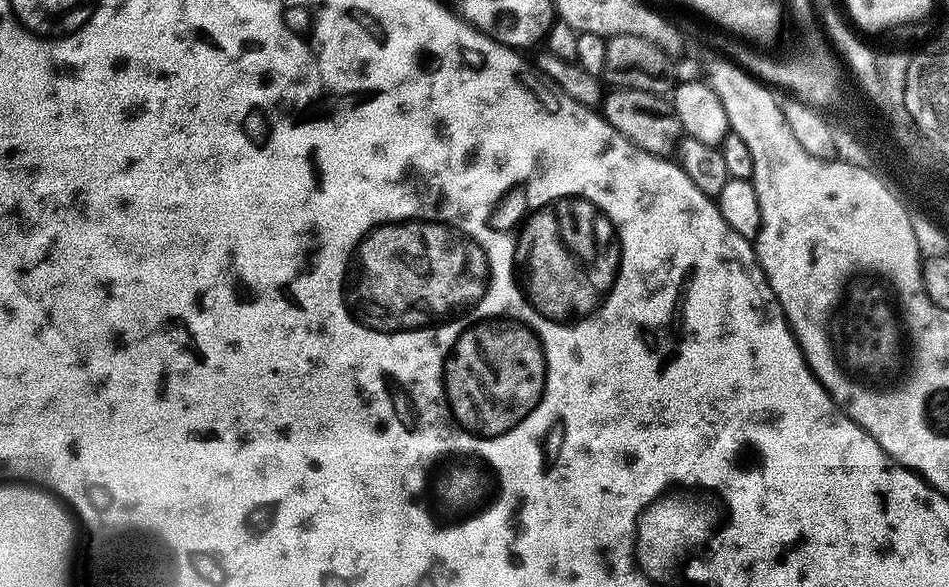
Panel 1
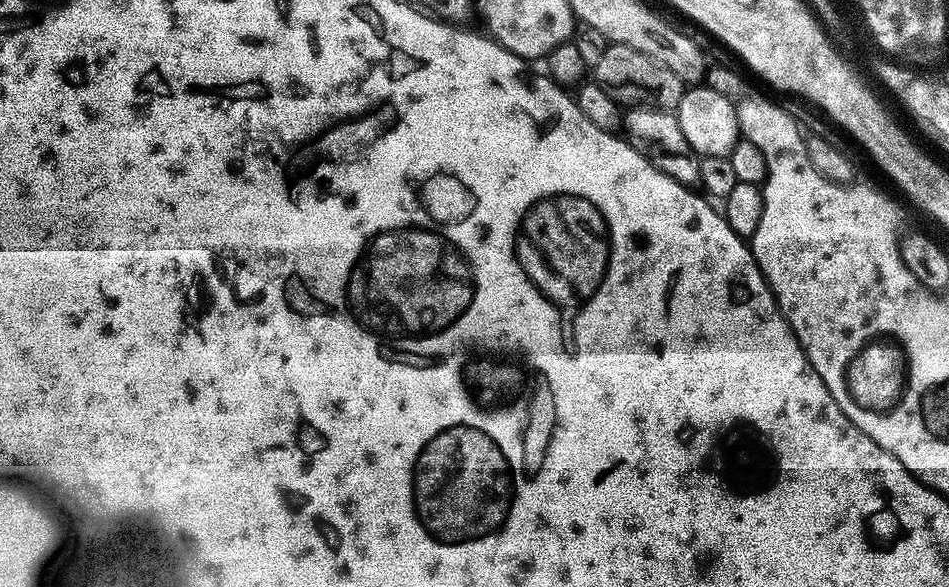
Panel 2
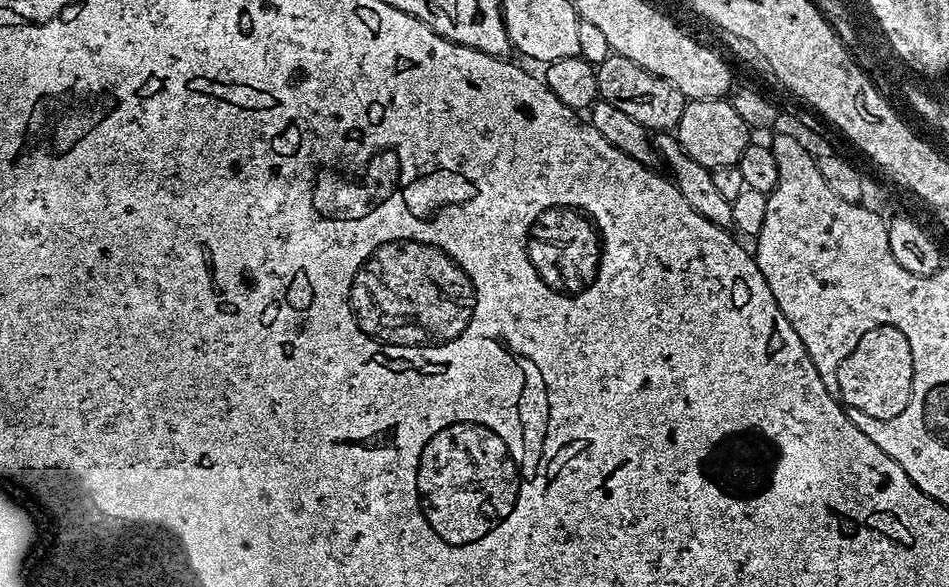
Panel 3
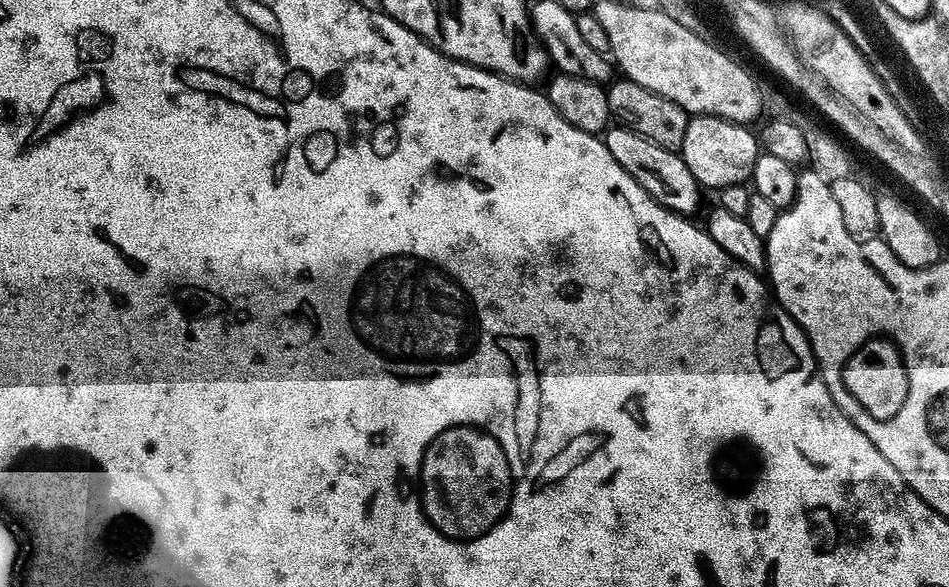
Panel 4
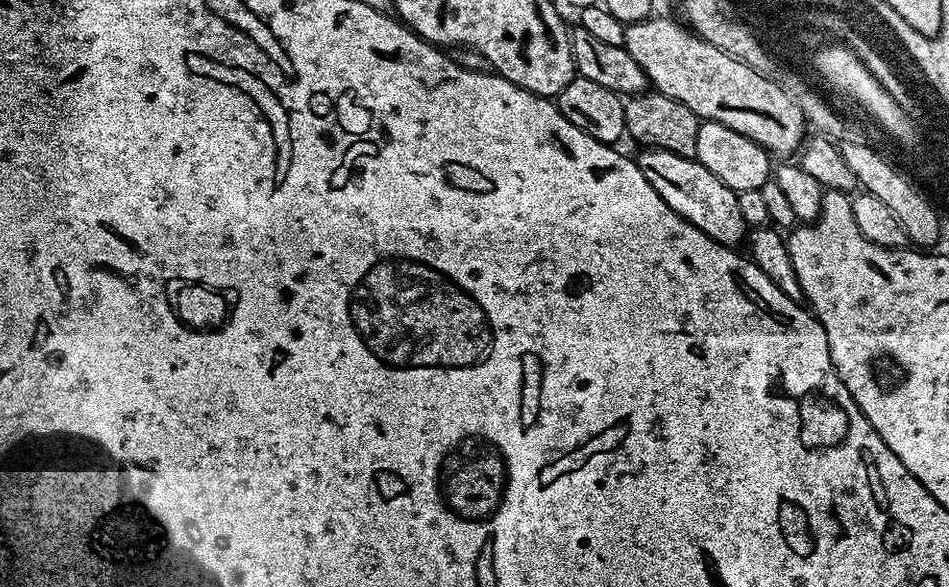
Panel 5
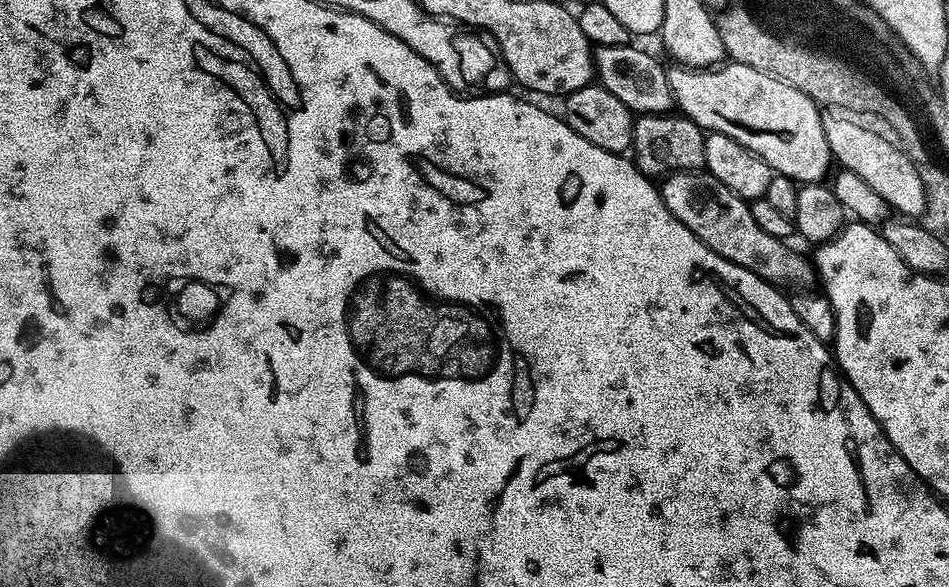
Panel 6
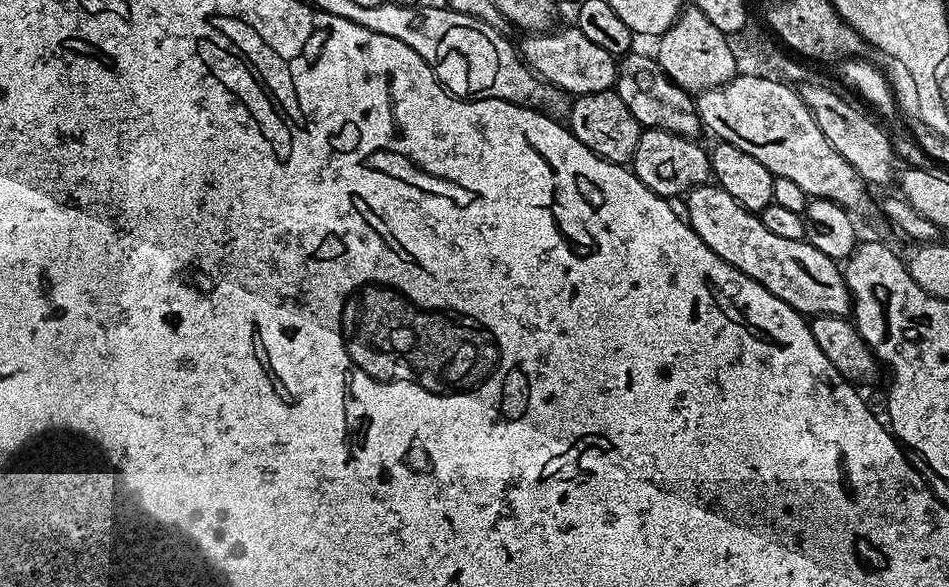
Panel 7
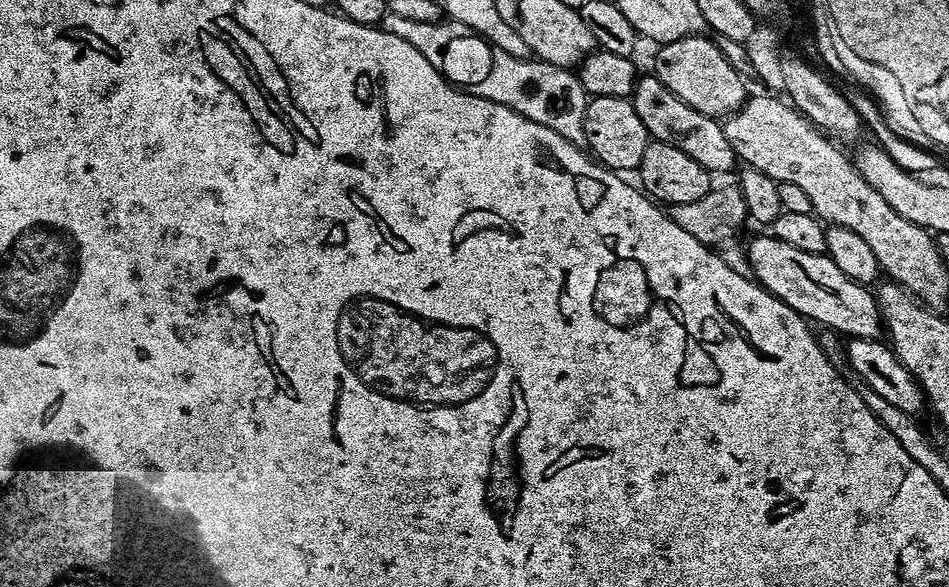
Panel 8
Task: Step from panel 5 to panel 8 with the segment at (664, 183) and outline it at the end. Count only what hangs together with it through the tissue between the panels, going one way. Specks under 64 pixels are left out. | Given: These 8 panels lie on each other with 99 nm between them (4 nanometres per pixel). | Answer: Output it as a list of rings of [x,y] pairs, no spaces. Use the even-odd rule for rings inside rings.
[[[765,234],[758,237],[752,245],[747,245],[746,255],[751,273],[757,276],[755,279],[759,287],[767,290],[769,296],[775,296],[779,303],[790,306],[801,318],[813,325],[821,324],[824,328],[833,328],[834,331],[841,332],[844,338],[853,340],[874,340],[881,335],[880,304],[873,289],[854,282],[854,278],[846,278],[846,274],[842,274],[842,270],[834,266],[827,254],[806,254],[806,250],[794,250],[794,246],[786,246],[786,242],[776,239],[771,234]]]

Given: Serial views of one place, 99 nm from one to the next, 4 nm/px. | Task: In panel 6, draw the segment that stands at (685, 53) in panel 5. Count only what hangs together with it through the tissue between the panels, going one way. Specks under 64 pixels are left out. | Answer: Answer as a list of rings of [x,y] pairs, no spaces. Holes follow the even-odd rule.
[[[724,62],[715,68],[685,68],[683,66],[672,66],[668,68],[668,81],[670,82],[670,90],[675,107],[679,109],[685,116],[689,116],[692,121],[700,128],[708,132],[721,132],[730,138],[734,138],[734,142],[742,142],[742,146],[746,146],[746,150],[750,150],[754,154],[758,154],[769,166],[773,173],[781,176],[789,176],[796,181],[797,185],[801,184],[819,184],[825,179],[824,175],[828,172],[828,167],[833,167],[832,151],[826,142],[826,130],[822,126],[822,112],[818,105],[811,100],[806,94],[792,86],[788,86],[784,82],[778,82],[775,78],[770,78],[761,71],[754,70],[752,66],[735,64],[733,62]]]

